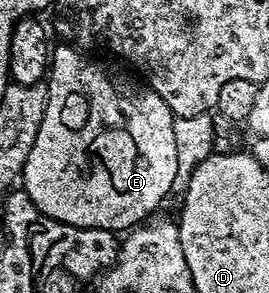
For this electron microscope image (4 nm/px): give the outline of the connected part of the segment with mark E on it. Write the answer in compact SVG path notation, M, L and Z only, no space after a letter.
M61 43L51 53L47 74L47 111L39 123L35 143L25 160L25 193L52 221L62 221L84 229L132 230L161 205L179 178L175 151L173 112L154 89L124 85L116 81L97 61L88 61L80 48Z

